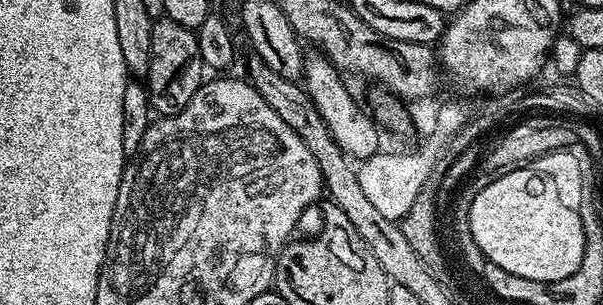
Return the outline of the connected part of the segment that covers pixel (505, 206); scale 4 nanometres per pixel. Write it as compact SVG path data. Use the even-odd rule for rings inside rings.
M522 168L506 170L504 174L494 178L485 188L479 190L471 204L467 234L486 255L488 261L494 262L507 272L515 272L515 276L523 276L527 280L543 280L554 282L571 276L579 268L585 251L585 237L581 218L573 218L561 202L557 202L557 193L548 182L538 177L535 171L526 173Z

